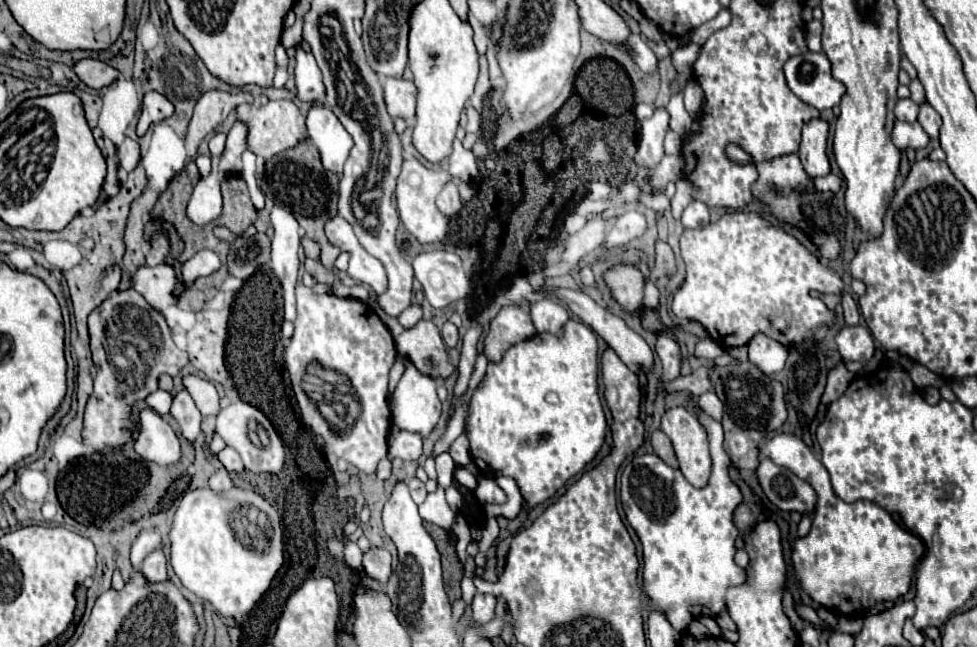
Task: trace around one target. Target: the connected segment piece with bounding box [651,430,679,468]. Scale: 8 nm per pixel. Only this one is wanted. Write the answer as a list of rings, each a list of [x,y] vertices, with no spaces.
[[[655,430],[655,432],[651,434],[651,446],[653,446],[655,454],[657,454],[665,464],[669,464],[671,468],[679,468],[677,458],[675,458],[675,452],[673,452],[673,446],[671,446],[671,440],[665,436],[665,432]]]

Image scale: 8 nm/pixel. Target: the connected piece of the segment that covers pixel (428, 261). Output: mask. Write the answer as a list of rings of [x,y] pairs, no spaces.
[[[435,250],[419,254],[413,260],[415,278],[421,282],[433,308],[445,308],[469,294],[469,278],[457,254]]]

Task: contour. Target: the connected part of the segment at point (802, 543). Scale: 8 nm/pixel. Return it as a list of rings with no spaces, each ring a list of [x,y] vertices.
[[[779,434],[761,442],[759,456],[789,468],[807,480],[819,496],[811,532],[799,538],[793,550],[795,576],[815,602],[825,608],[839,608],[843,614],[865,616],[869,606],[895,600],[909,590],[915,564],[925,554],[925,546],[917,536],[897,526],[889,512],[871,500],[857,500],[853,504],[839,500],[831,488],[827,468],[797,434]]]

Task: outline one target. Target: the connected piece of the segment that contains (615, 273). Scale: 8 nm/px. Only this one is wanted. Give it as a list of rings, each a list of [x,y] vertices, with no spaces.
[[[615,266],[607,272],[605,282],[617,302],[625,310],[641,310],[643,302],[643,276],[637,266]]]

